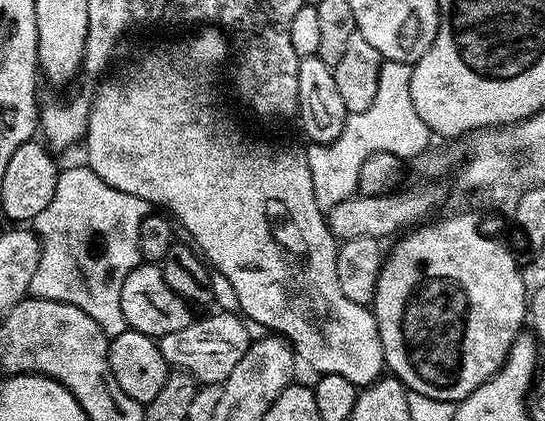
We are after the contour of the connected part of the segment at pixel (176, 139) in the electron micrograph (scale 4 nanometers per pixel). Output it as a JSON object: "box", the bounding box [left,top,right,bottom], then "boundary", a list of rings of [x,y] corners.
{"box":[82,29,386,388],"boundary":[[[219,29],[201,30],[204,30],[201,34],[192,34],[181,42],[168,42],[157,50],[148,50],[145,54],[138,55],[133,62],[126,63],[121,70],[113,69],[103,79],[105,82],[97,88],[96,94],[91,95],[92,111],[88,117],[88,133],[85,134],[82,143],[83,149],[88,149],[86,165],[95,174],[102,176],[102,180],[106,180],[110,188],[118,188],[118,192],[130,192],[130,196],[138,196],[153,207],[163,208],[179,225],[181,222],[188,229],[189,236],[193,238],[191,241],[198,247],[199,253],[210,263],[211,269],[219,277],[221,274],[228,281],[228,286],[232,289],[237,304],[240,305],[239,313],[249,323],[257,322],[258,325],[268,329],[265,331],[288,339],[293,350],[296,351],[297,359],[303,365],[305,362],[310,369],[316,370],[315,372],[346,376],[346,380],[353,382],[357,388],[366,387],[381,378],[386,370],[376,315],[369,307],[354,304],[354,300],[346,300],[346,296],[342,296],[342,288],[338,288],[338,268],[336,267],[338,239],[328,226],[326,214],[315,204],[307,153],[303,149],[295,150],[292,146],[275,146],[272,142],[255,142],[252,138],[244,138],[243,132],[236,127],[235,120],[226,111],[216,107],[216,65],[227,54],[229,57],[230,42]]]}

